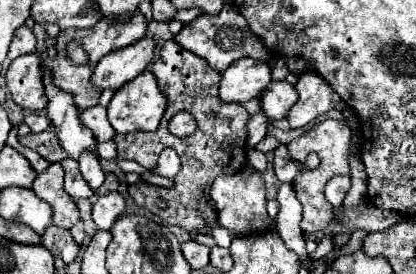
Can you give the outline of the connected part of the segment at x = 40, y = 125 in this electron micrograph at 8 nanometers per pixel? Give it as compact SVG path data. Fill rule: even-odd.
M35 113L27 115L25 117L25 123L31 127L33 133L41 133L41 131L45 131L51 125L51 121L45 115L35 115Z

